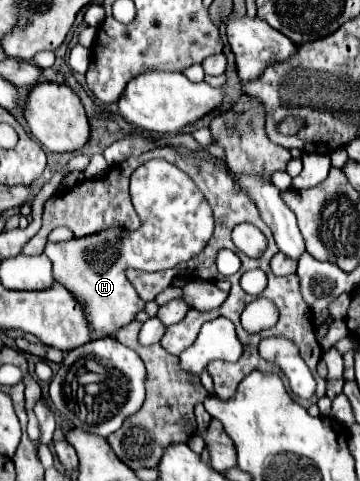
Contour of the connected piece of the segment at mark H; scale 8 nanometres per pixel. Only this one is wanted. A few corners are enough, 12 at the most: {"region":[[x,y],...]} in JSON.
{"region":[[186,173],[154,227],[48,243],[54,279],[114,337],[144,309],[126,271],[188,261],[214,231]]}

